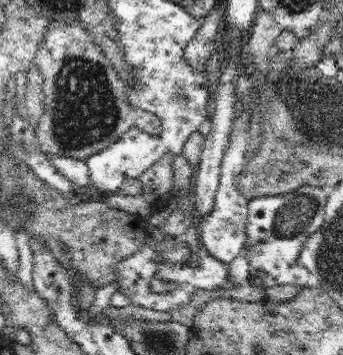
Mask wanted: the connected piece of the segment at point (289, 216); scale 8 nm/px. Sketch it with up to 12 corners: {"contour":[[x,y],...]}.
{"contour":[[322,188],[250,199],[248,284],[306,286]]}

